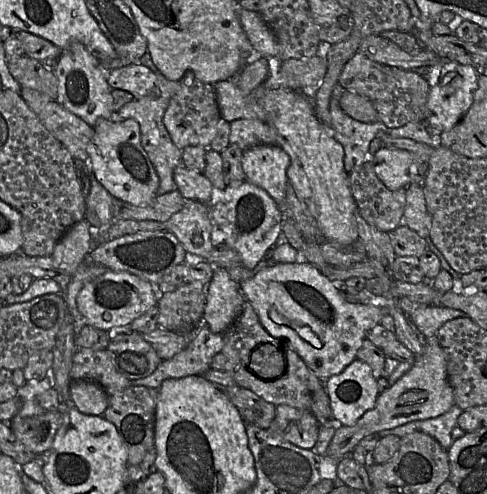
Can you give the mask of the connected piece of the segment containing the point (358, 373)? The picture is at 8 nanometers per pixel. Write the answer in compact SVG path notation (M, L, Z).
M355 359L341 373L324 381L324 388L330 400L333 416L344 426L353 426L367 412L372 410L378 399L377 381L370 367Z

